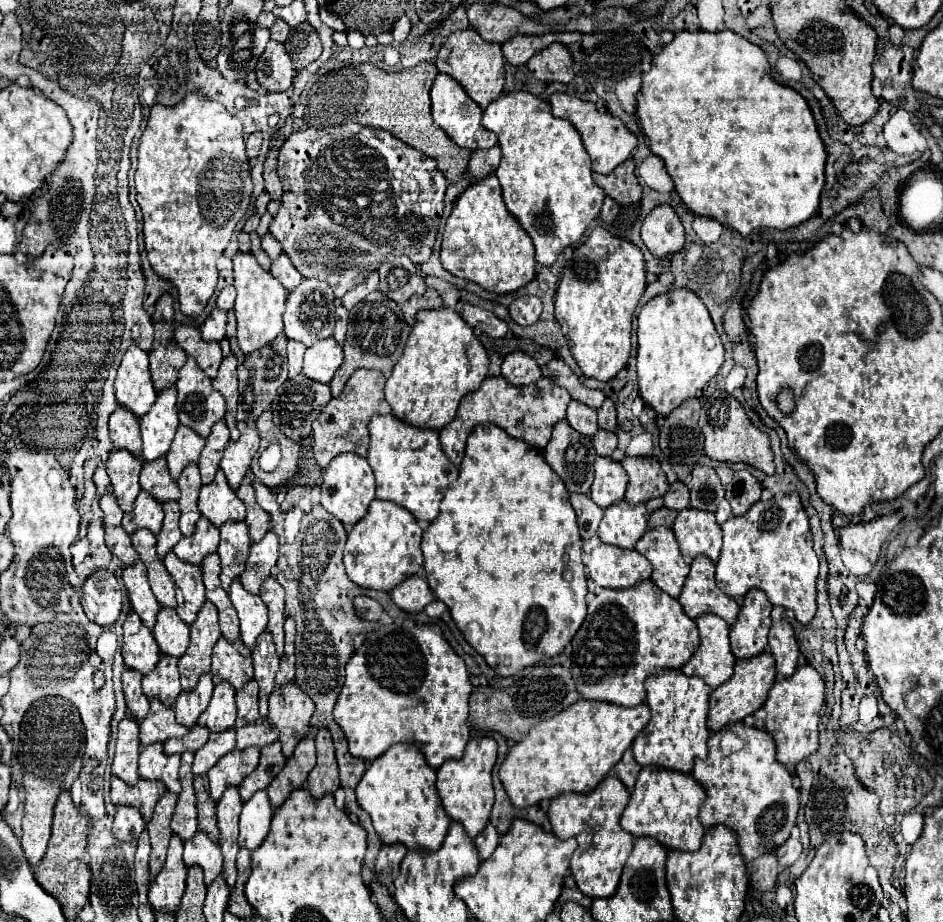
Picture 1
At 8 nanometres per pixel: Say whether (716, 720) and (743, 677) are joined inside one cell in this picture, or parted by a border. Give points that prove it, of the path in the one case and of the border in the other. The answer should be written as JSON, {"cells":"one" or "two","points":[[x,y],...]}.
{"cells":"one","points":[[723,714],[744,698]]}

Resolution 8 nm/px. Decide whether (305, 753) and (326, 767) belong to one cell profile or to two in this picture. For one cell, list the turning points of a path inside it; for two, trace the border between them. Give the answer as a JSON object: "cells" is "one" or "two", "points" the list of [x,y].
{"cells":"two","points":[[305,788],[308,775],[310,774],[310,771],[312,771],[312,769],[316,766],[317,763],[316,748],[314,743],[314,731]]}

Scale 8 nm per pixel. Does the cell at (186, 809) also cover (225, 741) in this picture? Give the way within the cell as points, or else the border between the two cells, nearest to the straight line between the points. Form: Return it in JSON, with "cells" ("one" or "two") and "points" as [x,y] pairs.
{"cells":"two","points":[[195,752],[194,762],[192,765],[192,773],[195,776]]}

